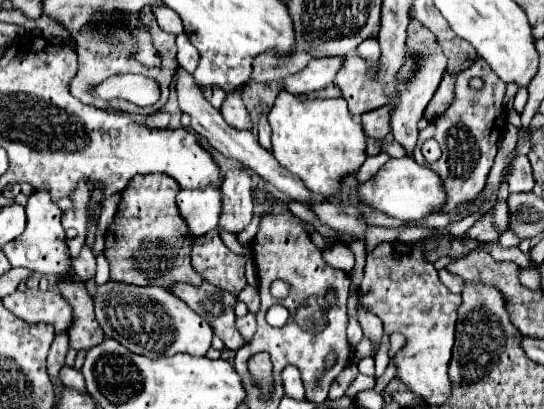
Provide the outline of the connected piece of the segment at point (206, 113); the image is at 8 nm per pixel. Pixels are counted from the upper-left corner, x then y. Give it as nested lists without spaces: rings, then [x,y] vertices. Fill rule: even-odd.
[[[177,69],[177,75],[179,75],[179,83],[177,83],[177,95],[179,95],[179,105],[185,109],[185,113],[191,117],[191,127],[195,129],[195,133],[199,133],[201,137],[205,137],[209,141],[211,147],[215,147],[219,153],[223,153],[225,157],[233,157],[237,161],[241,161],[245,167],[253,169],[259,177],[263,177],[267,183],[271,183],[277,191],[285,193],[287,197],[291,199],[297,199],[305,205],[311,205],[309,197],[311,197],[311,191],[307,191],[307,187],[303,187],[303,181],[295,175],[291,175],[287,169],[279,167],[277,159],[273,157],[271,151],[263,149],[257,141],[255,141],[255,135],[251,131],[245,131],[245,129],[235,129],[231,127],[229,123],[225,123],[225,119],[221,117],[221,113],[217,109],[211,107],[211,103],[207,103],[207,99],[203,99],[203,93],[199,91],[199,87],[195,85],[193,81],[193,75],[187,73],[185,69]]]

